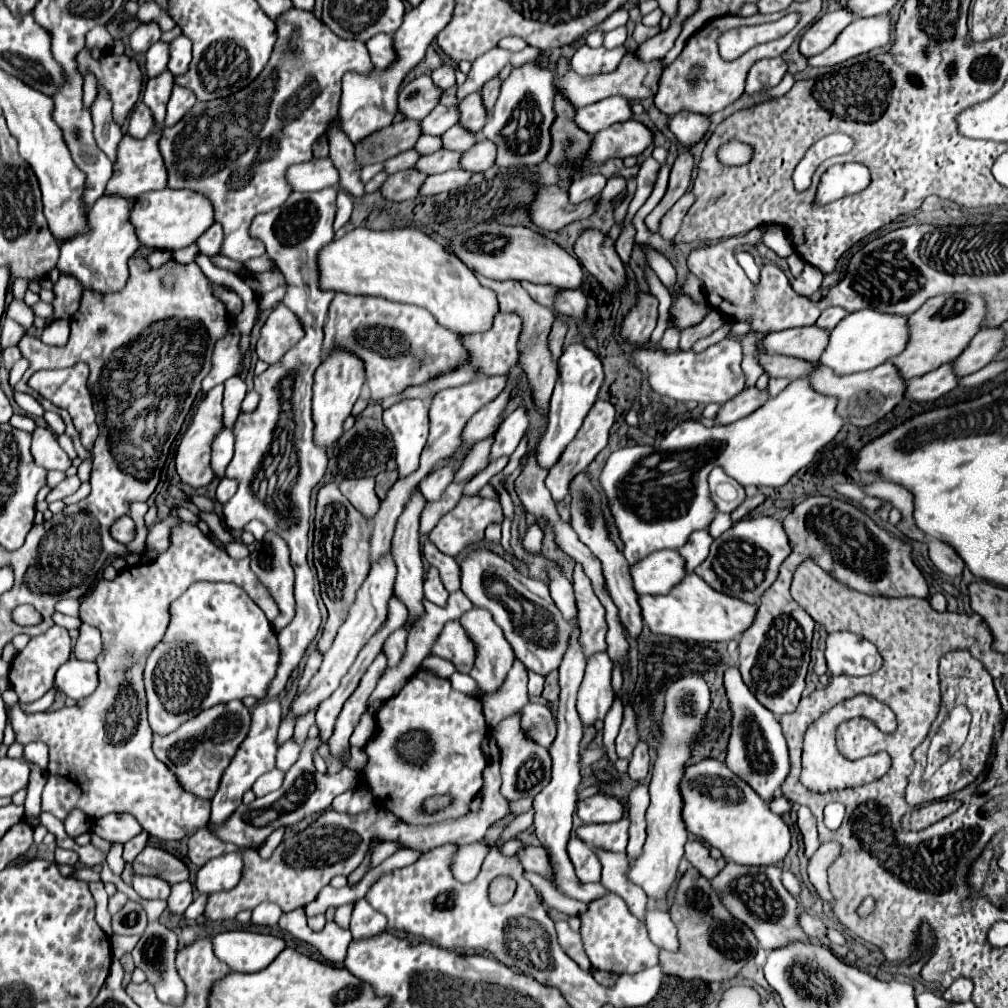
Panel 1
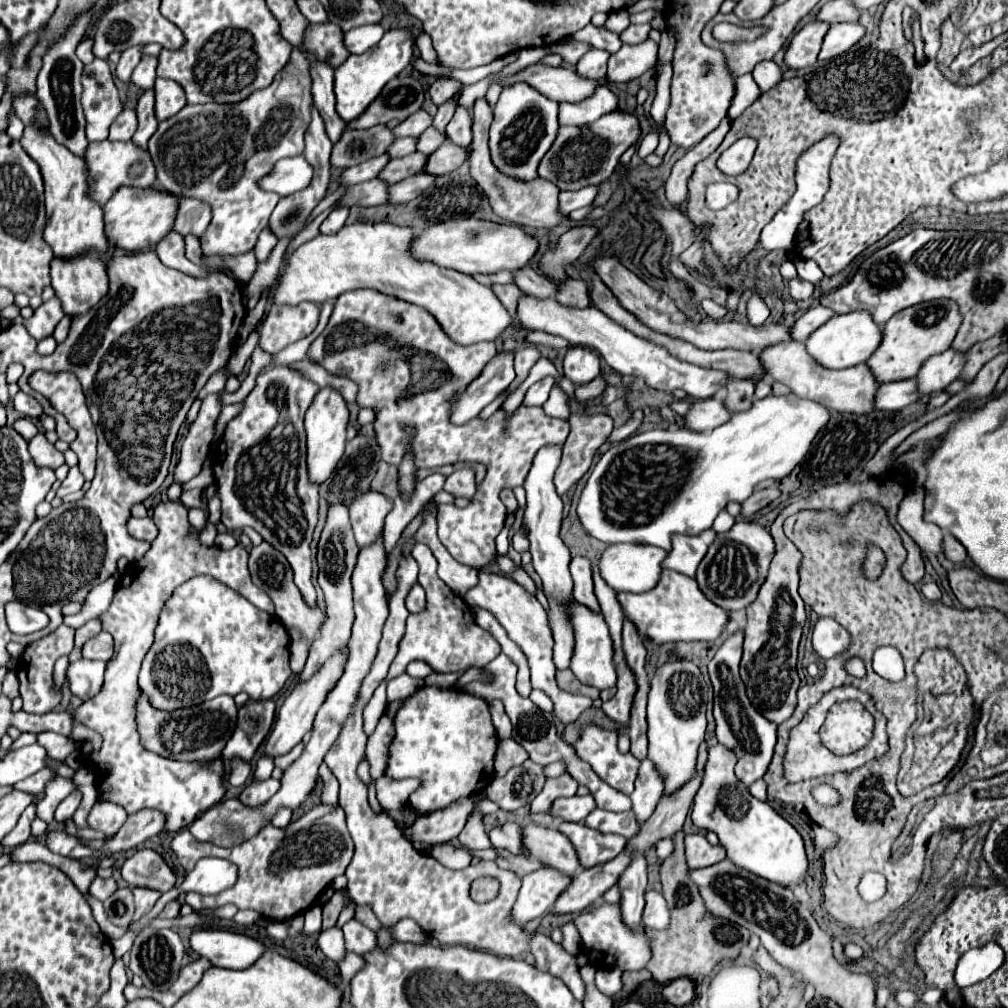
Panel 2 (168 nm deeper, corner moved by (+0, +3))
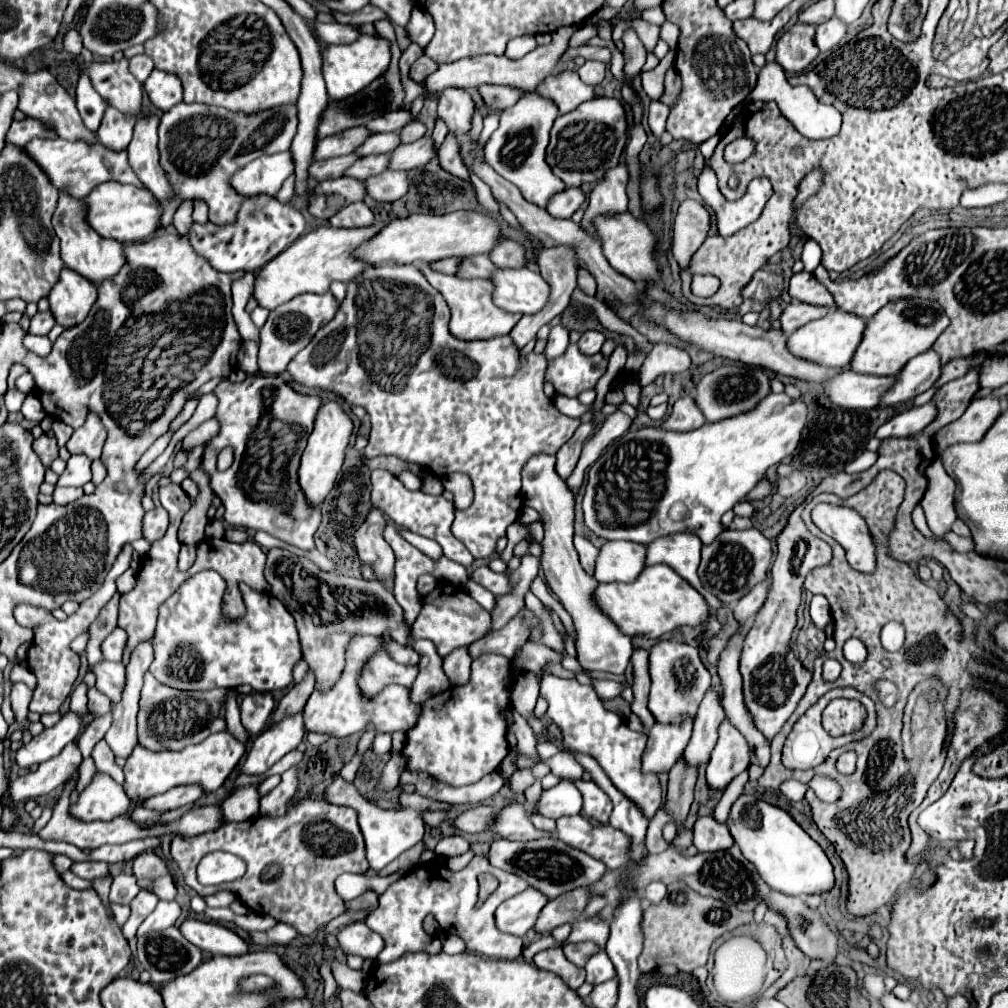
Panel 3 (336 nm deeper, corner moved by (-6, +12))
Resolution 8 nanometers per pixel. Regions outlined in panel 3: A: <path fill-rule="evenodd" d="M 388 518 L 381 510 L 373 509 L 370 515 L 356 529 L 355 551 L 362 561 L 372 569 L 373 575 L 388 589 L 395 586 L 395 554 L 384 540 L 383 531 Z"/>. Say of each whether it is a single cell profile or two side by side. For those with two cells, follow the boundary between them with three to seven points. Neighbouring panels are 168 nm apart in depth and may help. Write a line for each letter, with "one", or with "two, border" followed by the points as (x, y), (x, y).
A: one

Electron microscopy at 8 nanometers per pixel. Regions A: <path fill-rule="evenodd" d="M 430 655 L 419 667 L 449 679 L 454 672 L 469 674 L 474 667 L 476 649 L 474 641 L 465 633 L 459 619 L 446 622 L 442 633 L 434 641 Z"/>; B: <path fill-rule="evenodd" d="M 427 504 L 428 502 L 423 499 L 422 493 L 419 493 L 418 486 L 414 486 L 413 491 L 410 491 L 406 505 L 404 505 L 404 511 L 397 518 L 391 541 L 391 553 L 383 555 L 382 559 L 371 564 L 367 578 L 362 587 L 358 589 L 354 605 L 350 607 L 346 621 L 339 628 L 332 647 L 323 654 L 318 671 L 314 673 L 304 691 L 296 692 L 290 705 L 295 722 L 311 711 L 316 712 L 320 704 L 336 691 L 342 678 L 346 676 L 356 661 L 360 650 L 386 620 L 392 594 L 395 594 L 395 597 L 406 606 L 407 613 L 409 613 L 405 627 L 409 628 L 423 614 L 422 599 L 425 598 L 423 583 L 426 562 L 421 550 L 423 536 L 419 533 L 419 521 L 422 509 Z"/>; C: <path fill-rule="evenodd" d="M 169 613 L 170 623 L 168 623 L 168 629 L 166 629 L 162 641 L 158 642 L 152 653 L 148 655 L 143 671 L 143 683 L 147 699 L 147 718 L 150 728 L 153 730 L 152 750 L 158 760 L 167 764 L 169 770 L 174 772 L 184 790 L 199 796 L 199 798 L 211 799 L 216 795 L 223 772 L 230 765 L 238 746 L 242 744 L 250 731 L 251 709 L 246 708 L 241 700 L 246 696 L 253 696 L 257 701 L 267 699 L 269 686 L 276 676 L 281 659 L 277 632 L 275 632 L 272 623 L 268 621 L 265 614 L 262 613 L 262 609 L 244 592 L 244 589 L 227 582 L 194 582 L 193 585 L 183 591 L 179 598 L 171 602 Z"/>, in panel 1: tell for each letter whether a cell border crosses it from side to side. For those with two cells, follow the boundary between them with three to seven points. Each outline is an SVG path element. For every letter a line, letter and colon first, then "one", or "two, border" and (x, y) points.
A: two, border (431, 656), (436, 655), (446, 659), (457, 671)
B: two, border (391, 553), (396, 568), (393, 593)
C: two, border (240, 701), (234, 698), (217, 703), (202, 709), (169, 733), (153, 733)

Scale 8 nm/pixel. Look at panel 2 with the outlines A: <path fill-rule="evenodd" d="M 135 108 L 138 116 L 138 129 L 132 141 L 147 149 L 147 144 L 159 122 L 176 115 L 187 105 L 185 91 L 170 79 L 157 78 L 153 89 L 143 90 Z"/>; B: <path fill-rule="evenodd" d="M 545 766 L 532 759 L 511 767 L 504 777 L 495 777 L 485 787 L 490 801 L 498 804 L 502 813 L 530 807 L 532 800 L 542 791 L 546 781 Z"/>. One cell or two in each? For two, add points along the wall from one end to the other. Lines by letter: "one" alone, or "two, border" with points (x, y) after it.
A: two, border (153, 89), (154, 111), (159, 121)
B: one

